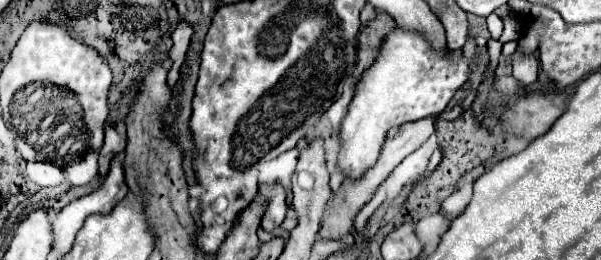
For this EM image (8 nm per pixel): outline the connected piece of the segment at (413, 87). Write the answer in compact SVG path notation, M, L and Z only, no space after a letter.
M395 26L395 30L385 36L385 44L381 44L375 64L371 64L355 84L353 100L341 122L337 134L337 168L343 178L359 180L369 168L373 168L373 164L377 164L385 136L391 128L445 110L455 92L467 82L469 74L471 60L465 58L463 52L437 50L429 40L425 42L421 32L409 32Z

